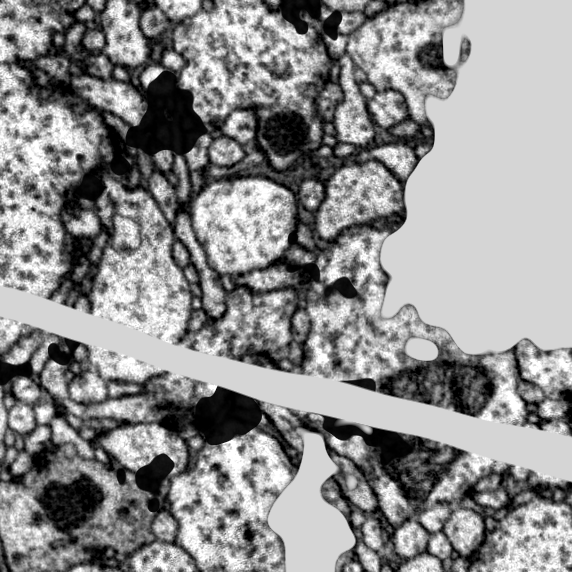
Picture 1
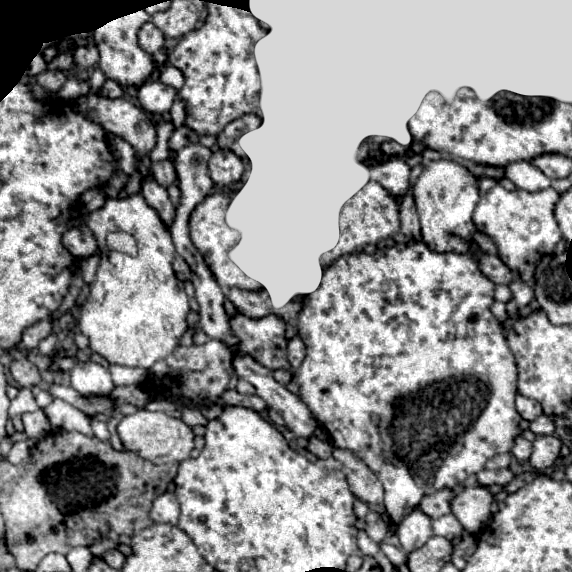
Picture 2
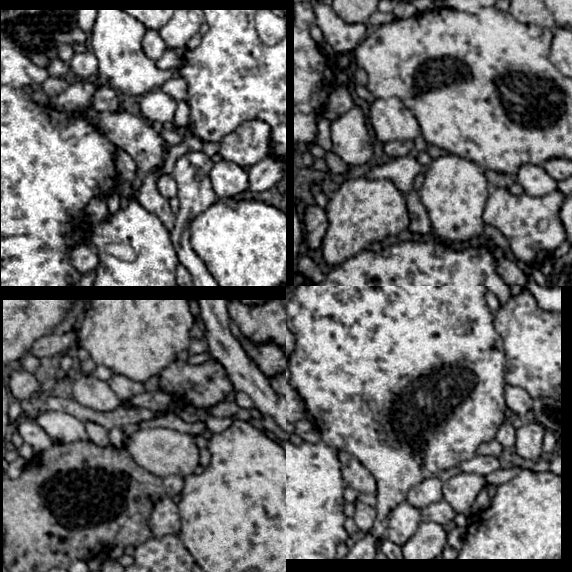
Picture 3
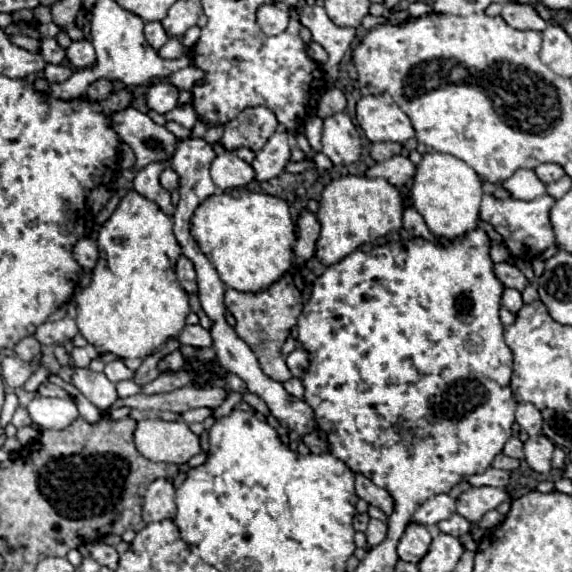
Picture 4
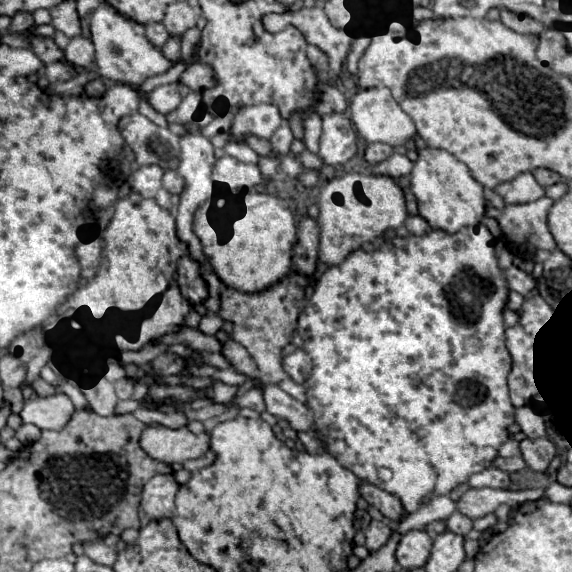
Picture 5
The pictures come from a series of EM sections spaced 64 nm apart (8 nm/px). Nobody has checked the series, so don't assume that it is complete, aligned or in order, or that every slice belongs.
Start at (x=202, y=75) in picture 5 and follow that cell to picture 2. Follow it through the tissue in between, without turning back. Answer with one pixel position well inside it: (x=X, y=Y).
(x=174, y=77)

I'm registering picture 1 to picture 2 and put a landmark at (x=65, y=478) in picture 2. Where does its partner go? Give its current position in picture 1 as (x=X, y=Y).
(x=60, y=496)

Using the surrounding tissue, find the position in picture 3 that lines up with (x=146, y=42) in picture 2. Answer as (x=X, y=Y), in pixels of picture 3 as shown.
(x=146, y=52)

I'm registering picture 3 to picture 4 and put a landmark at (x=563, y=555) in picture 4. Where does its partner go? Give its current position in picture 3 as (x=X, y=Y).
(x=552, y=542)

